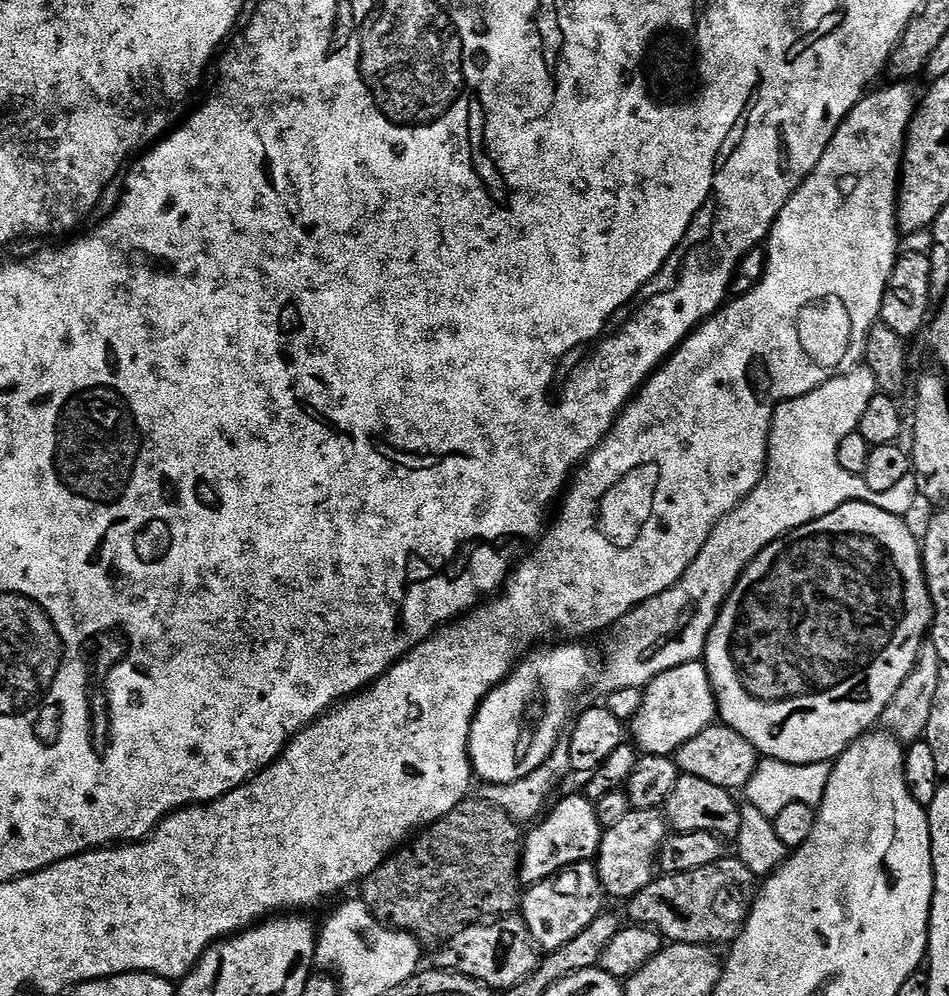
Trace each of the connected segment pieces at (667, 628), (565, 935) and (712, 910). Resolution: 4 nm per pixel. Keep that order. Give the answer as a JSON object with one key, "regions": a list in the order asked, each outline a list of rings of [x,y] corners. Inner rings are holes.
{"regions":[[[[852,366],[805,396],[775,405],[768,434],[768,459],[758,484],[740,504],[720,518],[673,588],[631,608],[618,621],[618,626],[611,629],[608,672],[612,675],[612,688],[643,689],[658,674],[691,660],[700,660],[716,615],[724,599],[732,593],[736,579],[748,563],[779,536],[822,518],[852,500],[897,514],[905,514],[915,506],[918,497],[915,479],[898,482],[894,490],[875,492],[866,486],[863,475],[842,470],[838,462],[838,442],[846,434],[857,431],[862,410],[877,391],[870,369]]],[[[583,860],[531,885],[523,893],[518,912],[537,949],[549,953],[558,950],[558,946],[566,946],[570,938],[582,934],[582,930],[586,930],[586,926],[590,926],[590,922],[605,911],[604,900],[606,893],[596,873],[595,863]]],[[[725,858],[698,870],[657,875],[626,901],[627,919],[644,928],[657,929],[665,941],[673,944],[727,945],[743,930],[757,891],[758,877],[746,870],[739,858]]]]}

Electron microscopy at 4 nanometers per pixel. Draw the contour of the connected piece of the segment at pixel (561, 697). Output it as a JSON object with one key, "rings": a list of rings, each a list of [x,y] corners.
{"rings":[[[560,643],[564,644],[558,645],[557,648],[540,646],[529,651],[512,669],[512,673],[480,703],[476,717],[472,719],[468,756],[472,760],[473,773],[479,779],[481,776],[485,785],[509,784],[529,776],[535,768],[547,762],[552,757],[552,751],[557,748],[556,735],[560,731],[563,733],[569,723],[568,711],[572,708],[572,699],[575,698],[577,690],[592,676],[592,656],[580,645],[583,643]]]}

